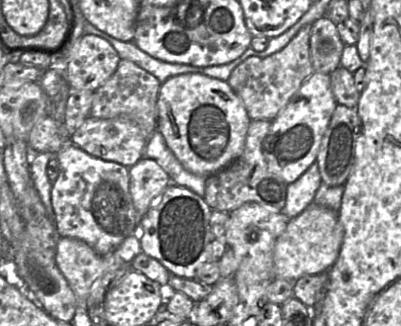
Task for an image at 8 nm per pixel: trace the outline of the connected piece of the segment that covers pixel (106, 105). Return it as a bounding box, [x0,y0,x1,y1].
[89,59,161,139]

